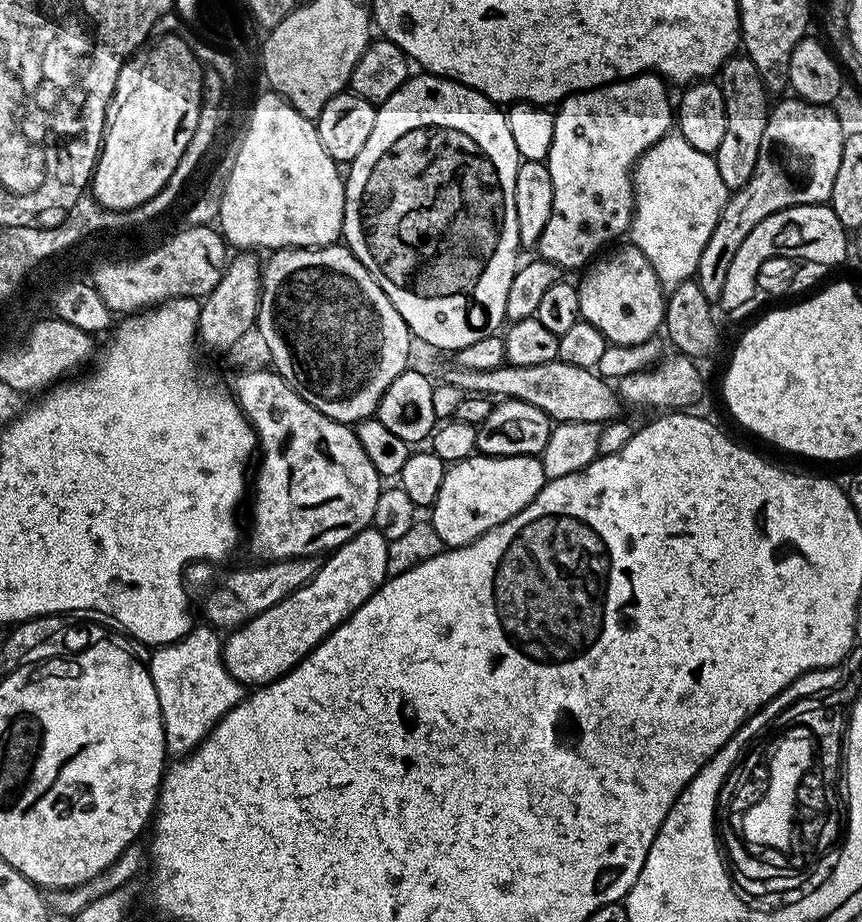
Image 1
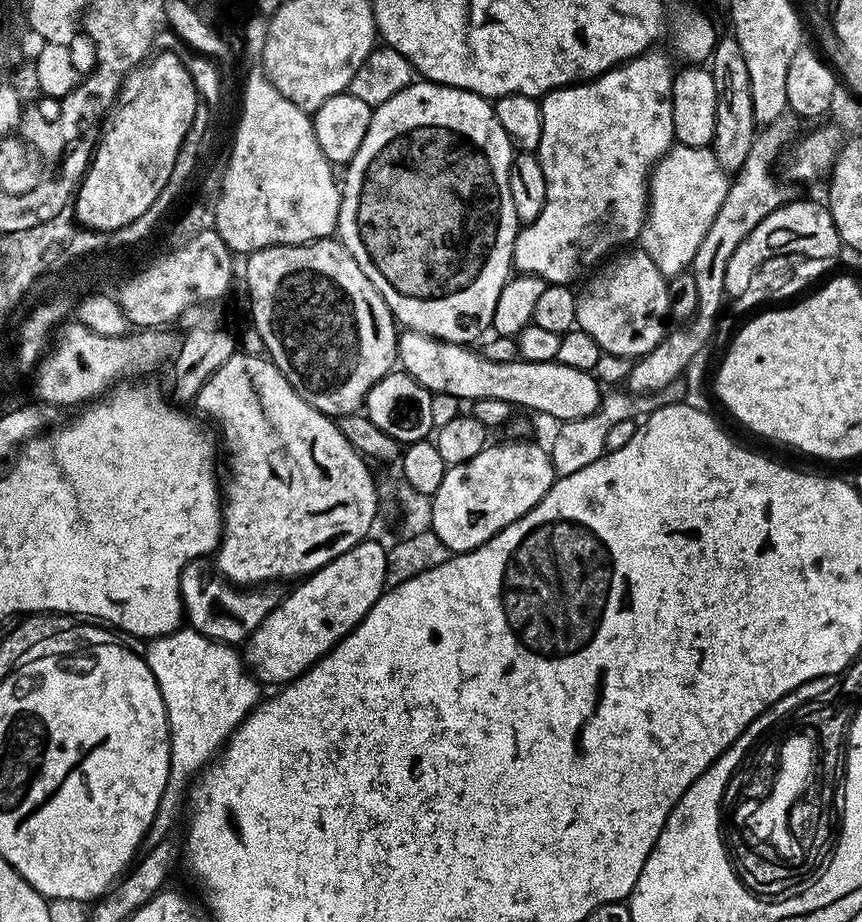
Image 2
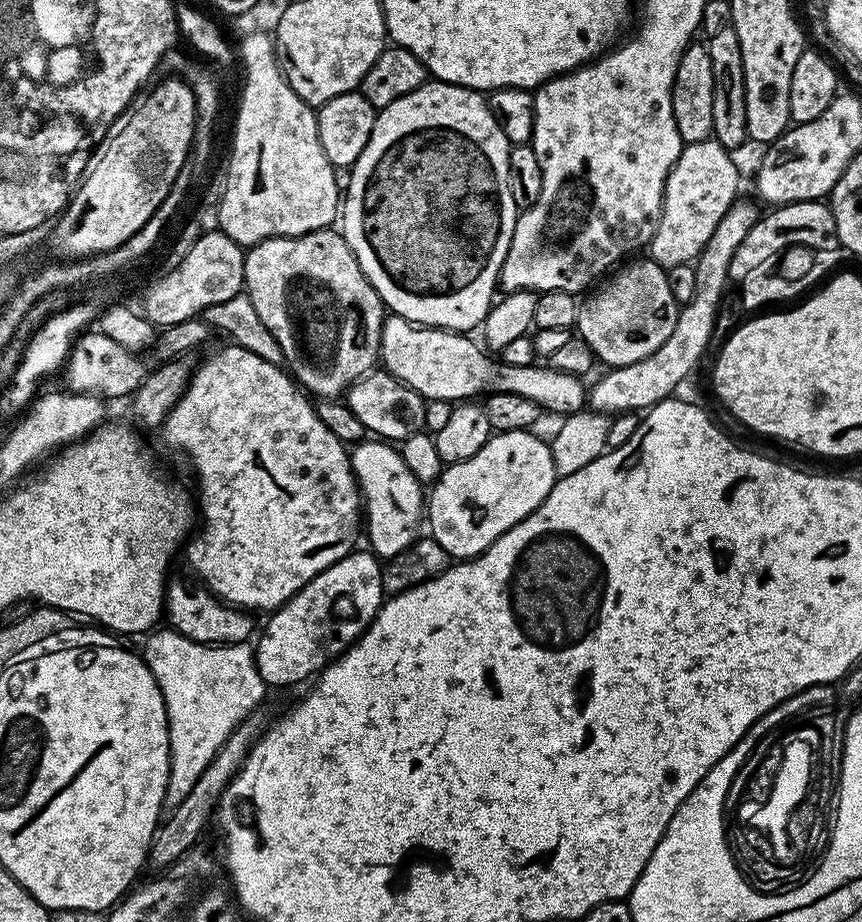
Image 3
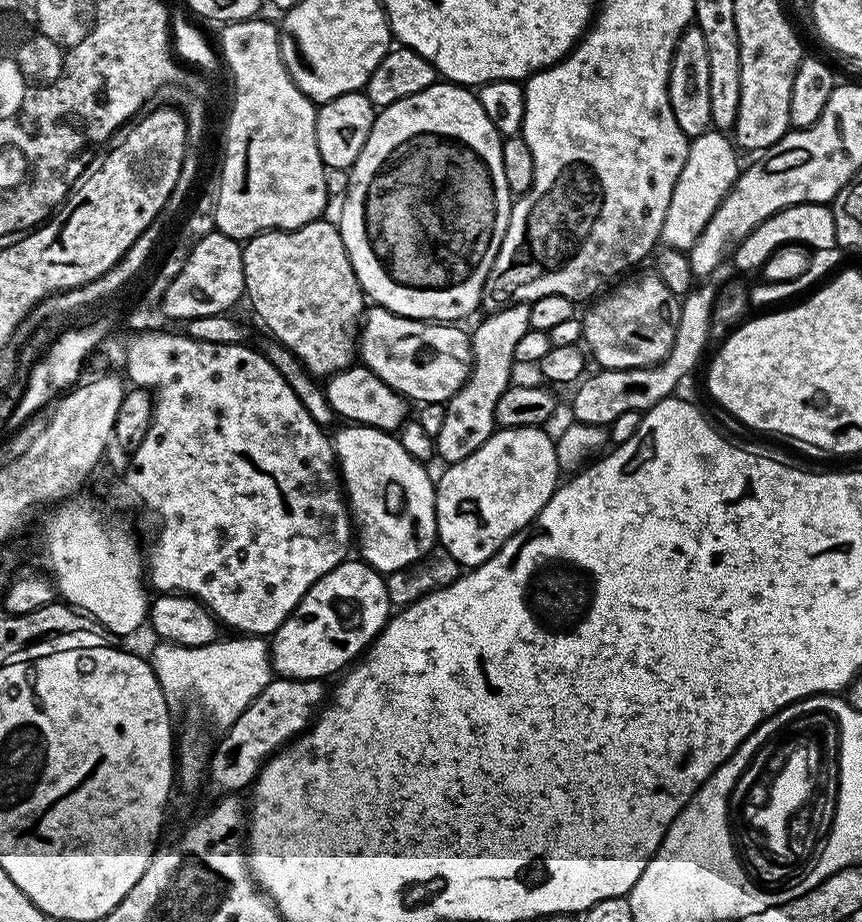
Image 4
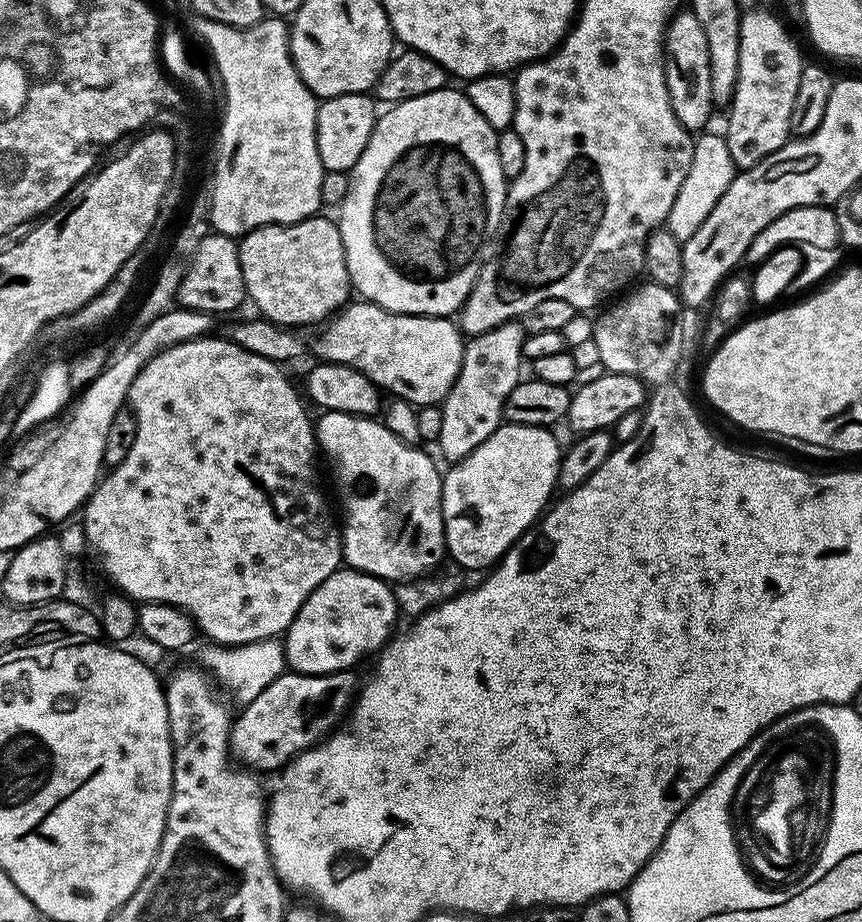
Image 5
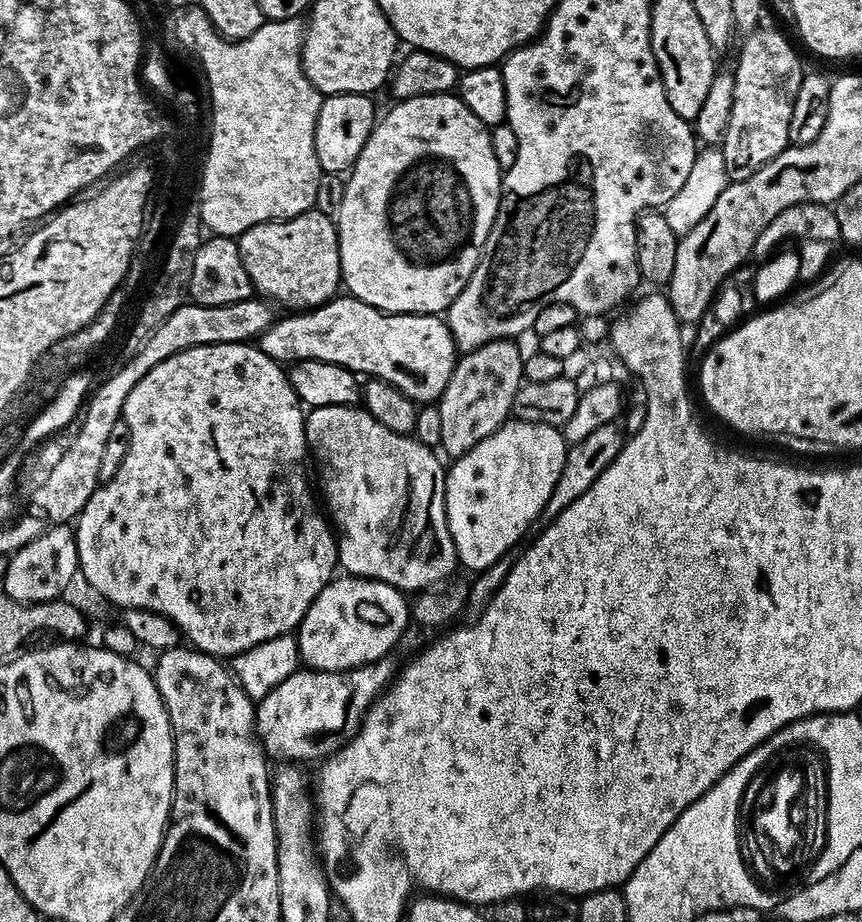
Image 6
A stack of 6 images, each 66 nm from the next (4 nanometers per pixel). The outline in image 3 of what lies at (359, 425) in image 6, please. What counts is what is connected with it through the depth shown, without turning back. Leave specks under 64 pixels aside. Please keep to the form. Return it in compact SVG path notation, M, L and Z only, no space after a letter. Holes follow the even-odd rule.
M368 438L355 445L350 452L352 469L360 486L362 520L371 551L380 558L391 558L406 550L418 539L422 517L426 512L426 492L418 478L410 474L410 466L400 457L391 443Z

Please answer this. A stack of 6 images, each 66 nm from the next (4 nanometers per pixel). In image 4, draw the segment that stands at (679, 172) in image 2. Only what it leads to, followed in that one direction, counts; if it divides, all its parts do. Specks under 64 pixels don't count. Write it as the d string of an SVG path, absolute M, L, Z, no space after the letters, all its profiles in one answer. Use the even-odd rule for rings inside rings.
M709 130L689 143L686 166L682 166L678 182L674 182L670 210L666 210L666 222L662 222L660 231L660 239L667 247L690 250L740 175L742 164L736 161L738 149L729 137L727 140L724 136L727 135L723 131Z

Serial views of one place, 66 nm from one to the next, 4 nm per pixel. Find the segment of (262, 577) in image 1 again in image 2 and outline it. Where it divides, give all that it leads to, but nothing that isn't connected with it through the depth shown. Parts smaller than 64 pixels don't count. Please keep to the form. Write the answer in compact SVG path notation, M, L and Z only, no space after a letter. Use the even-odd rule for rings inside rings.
M204 558L190 561L180 575L184 620L195 632L217 640L219 644L243 645L250 634L254 634L254 630L262 626L266 614L270 614L270 610L284 601L285 595L285 585L280 582L263 583L259 586L237 586L229 583Z

